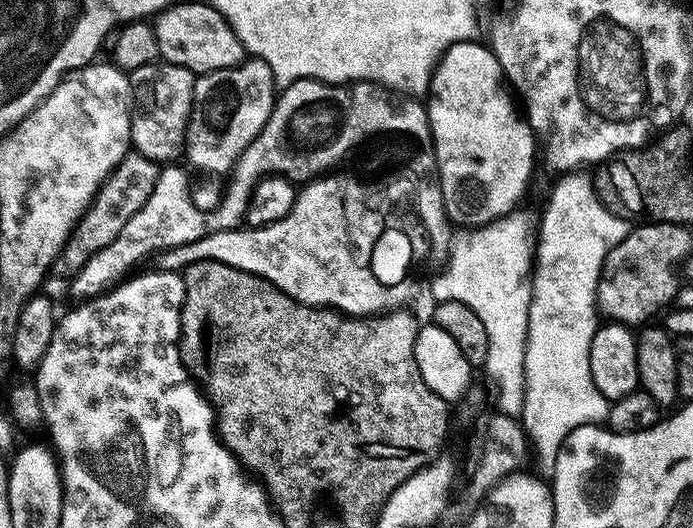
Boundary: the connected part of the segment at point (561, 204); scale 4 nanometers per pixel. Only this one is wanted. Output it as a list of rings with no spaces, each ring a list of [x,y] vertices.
[[[573,170],[559,177],[560,181],[552,188],[552,193],[548,196],[548,205],[544,208],[544,217],[540,220],[540,236],[538,232],[538,243],[534,248],[534,271],[530,276],[532,286],[532,301],[530,302],[530,314],[528,315],[528,341],[526,342],[526,394],[524,395],[524,410],[522,413],[522,427],[527,443],[532,444],[532,452],[536,455],[535,471],[541,477],[550,478],[554,474],[554,466],[558,462],[558,454],[561,446],[564,445],[564,439],[574,430],[578,430],[587,424],[603,425],[608,418],[609,400],[601,394],[598,386],[594,386],[594,378],[590,374],[590,342],[594,338],[598,327],[598,309],[596,307],[596,291],[600,281],[600,271],[614,246],[626,238],[630,231],[630,224],[623,220],[625,217],[619,211],[611,212],[606,205],[600,201],[600,196],[596,193],[596,188],[592,185],[592,180],[587,176],[587,171]]]

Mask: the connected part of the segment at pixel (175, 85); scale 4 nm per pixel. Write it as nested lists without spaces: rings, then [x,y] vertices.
[[[157,62],[130,73],[132,89],[131,147],[146,158],[157,162],[172,162],[184,151],[184,139],[192,119],[192,99],[196,76],[177,64]]]

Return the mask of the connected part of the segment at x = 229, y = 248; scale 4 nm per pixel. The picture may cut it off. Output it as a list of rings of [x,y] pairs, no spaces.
[[[316,178],[297,191],[294,206],[286,218],[261,228],[241,226],[213,230],[198,238],[198,242],[160,249],[151,257],[150,263],[157,272],[183,273],[194,262],[222,262],[269,280],[298,302],[315,308],[334,308],[345,316],[380,314],[399,305],[396,303],[405,285],[382,285],[368,266],[359,268],[356,256],[348,260],[342,224],[340,207],[328,197],[328,188]]]

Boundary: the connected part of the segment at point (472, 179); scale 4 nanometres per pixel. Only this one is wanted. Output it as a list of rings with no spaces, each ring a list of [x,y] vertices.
[[[464,41],[447,48],[432,72],[426,93],[426,128],[432,137],[431,151],[436,153],[445,212],[453,225],[479,226],[507,217],[511,213],[508,211],[523,198],[528,188],[536,154],[538,158],[538,140],[527,119],[516,113],[517,101],[514,96],[512,101],[511,95],[498,58],[491,47],[482,46],[477,41]]]

